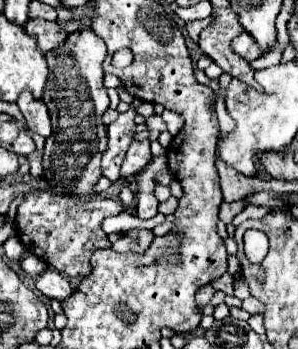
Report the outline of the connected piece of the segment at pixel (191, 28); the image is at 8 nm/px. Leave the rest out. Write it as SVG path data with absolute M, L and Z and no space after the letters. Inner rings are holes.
M209 16L202 20L195 20L186 23L186 29L189 37L198 44L200 32L212 23L213 17Z

